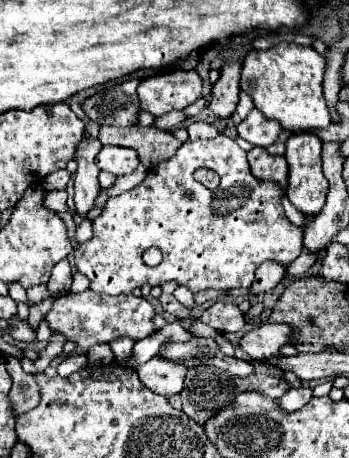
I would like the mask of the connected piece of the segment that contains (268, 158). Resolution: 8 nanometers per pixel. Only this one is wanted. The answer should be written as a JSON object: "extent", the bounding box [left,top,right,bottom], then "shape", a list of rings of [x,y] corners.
{"extent":[249,147,287,187],"shape":[[[255,147],[249,151],[249,165],[251,173],[261,181],[273,181],[279,187],[287,185],[287,161],[283,157],[273,157],[265,149]]]}

